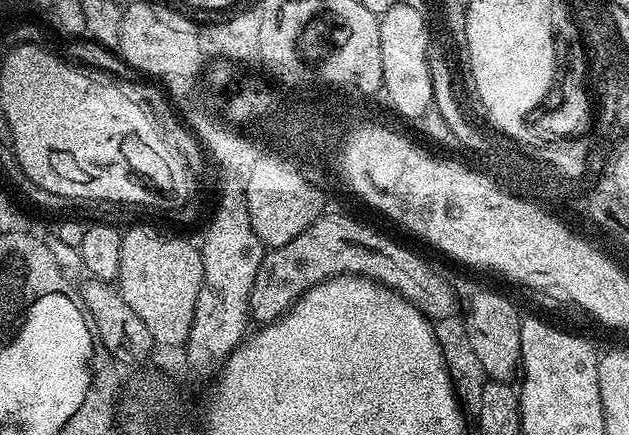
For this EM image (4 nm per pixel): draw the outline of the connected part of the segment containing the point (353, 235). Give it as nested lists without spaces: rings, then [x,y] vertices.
[[[324,212],[298,236],[292,238],[288,244],[269,249],[265,253],[260,268],[258,268],[254,286],[252,286],[249,315],[259,325],[270,324],[281,317],[307,290],[314,288],[322,281],[342,275],[366,276],[375,280],[413,302],[419,311],[427,316],[427,319],[436,322],[446,320],[456,312],[456,294],[451,284],[438,276],[437,272],[422,257],[352,216],[338,212],[332,214]]]

